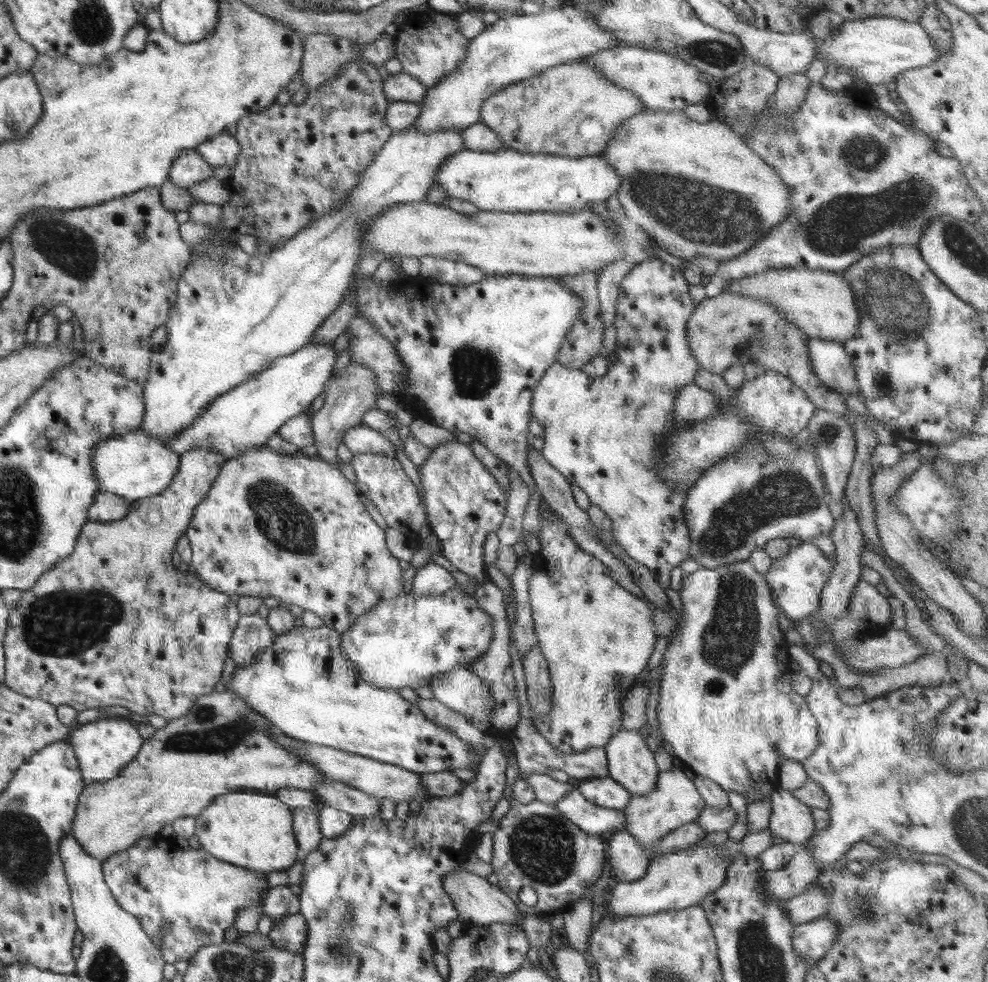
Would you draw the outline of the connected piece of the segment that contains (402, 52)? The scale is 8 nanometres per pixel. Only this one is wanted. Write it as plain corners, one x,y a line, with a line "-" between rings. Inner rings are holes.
431,8
422,13
412,11
409,17
398,25
397,35
393,37
393,56
402,63
402,70
429,87
457,69
466,54
468,43
472,40
459,33
458,20
458,14
443,14

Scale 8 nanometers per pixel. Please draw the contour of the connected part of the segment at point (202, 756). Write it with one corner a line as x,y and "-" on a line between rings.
212,691
210,694
201,696
184,716
169,720
166,727
158,729
154,733
154,736
148,738
145,744
141,746
141,750
137,756
125,766
117,777
111,778
111,780
92,782
85,786
85,790
81,794
80,804
76,808
76,817
73,821
73,832
71,835
81,844
86,854
90,854
92,858
98,859
102,866
104,866
105,862
108,862
108,858
110,858
112,854
118,854
118,852
122,852
122,850
128,850
130,846
136,845
142,838
159,834
166,824
172,824
173,820
177,818
197,816
197,814
200,814
215,798
223,794
228,794
232,791
258,791
274,794
279,788
288,787
308,791
314,790
317,784
320,784
324,779
328,779
325,778
317,768
311,766
309,762
301,762
301,760
298,760
295,750
286,750
278,746
278,743
269,736
273,729
271,720
267,720
267,718
264,718
255,710
249,708
246,701
237,694
230,692
217,693
216,691

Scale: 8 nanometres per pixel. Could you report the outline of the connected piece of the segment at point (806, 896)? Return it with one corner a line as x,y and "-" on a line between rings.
812,884
795,898
786,901
784,911
793,924
799,925
822,917
828,906
830,901
827,900
822,887

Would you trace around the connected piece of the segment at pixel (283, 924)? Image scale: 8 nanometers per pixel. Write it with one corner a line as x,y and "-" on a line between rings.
302,914
289,915
284,919
274,922
269,933
269,938
276,948
285,948
294,954
301,952
305,945
306,920

